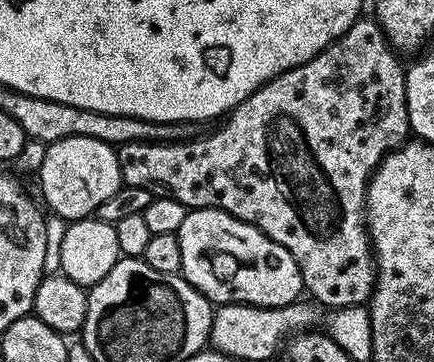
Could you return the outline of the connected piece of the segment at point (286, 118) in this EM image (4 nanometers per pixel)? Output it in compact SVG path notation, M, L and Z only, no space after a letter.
M361 17L340 39L334 39L325 49L319 51L310 61L298 65L281 75L275 75L268 83L263 83L246 101L242 101L234 110L228 112L219 124L217 131L209 135L201 134L187 143L121 143L116 156L120 166L120 178L123 186L138 185L151 191L172 196L183 207L213 207L219 211L238 217L243 223L254 225L270 241L278 241L282 249L286 249L294 257L298 269L302 273L304 290L321 308L339 309L341 307L359 307L367 304L372 298L372 288L376 285L376 265L372 254L372 244L368 238L366 222L366 200L368 197L367 182L373 171L384 160L385 155L397 145L409 138L408 110L406 109L406 74L405 64L400 64L401 56L397 54L380 24L372 17Z

